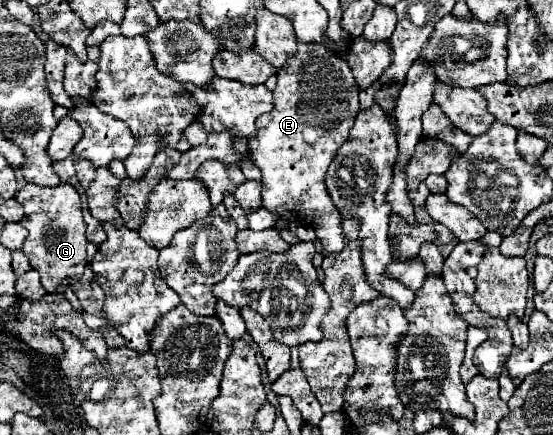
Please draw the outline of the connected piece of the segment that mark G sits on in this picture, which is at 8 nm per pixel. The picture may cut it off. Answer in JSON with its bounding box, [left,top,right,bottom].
[16,184,86,294]

